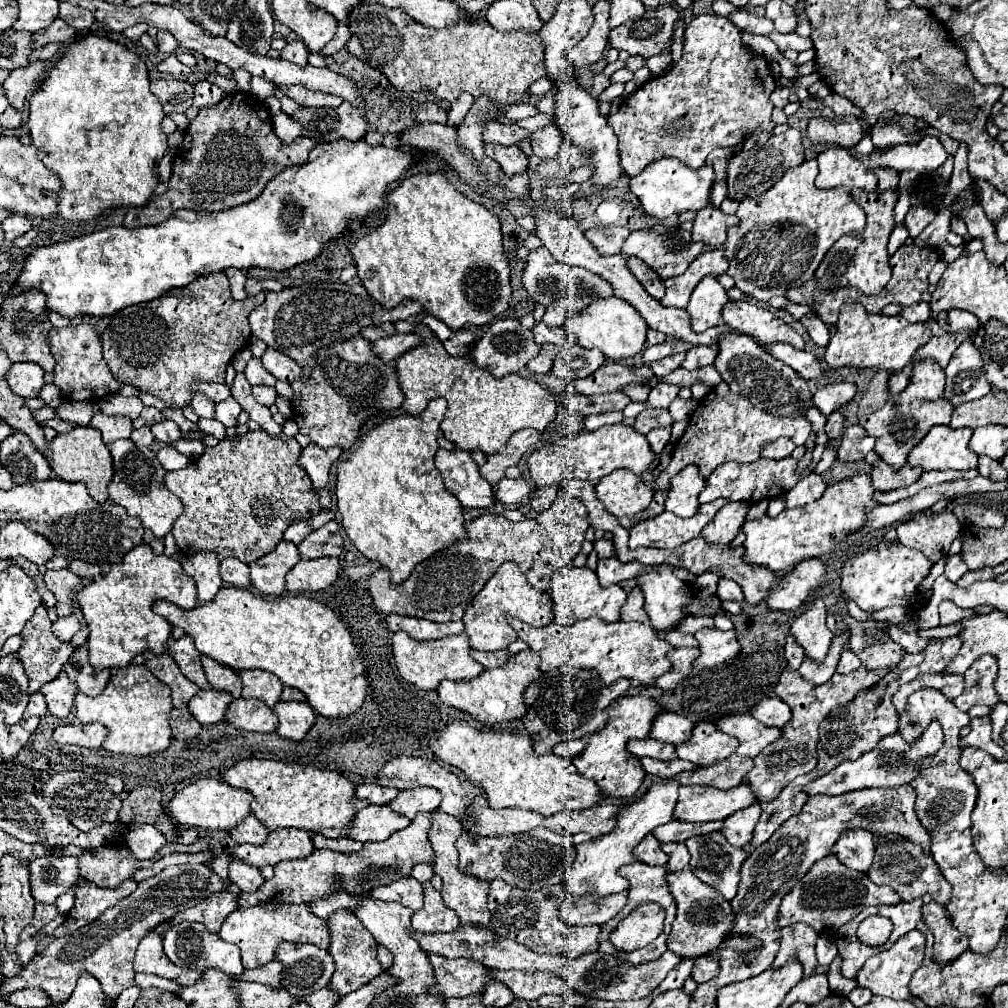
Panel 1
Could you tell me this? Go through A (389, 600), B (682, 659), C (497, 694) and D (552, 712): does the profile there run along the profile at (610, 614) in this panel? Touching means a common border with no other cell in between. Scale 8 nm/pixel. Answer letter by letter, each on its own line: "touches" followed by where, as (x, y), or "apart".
A: touches (553, 574)
B: apart
C: apart
D: apart

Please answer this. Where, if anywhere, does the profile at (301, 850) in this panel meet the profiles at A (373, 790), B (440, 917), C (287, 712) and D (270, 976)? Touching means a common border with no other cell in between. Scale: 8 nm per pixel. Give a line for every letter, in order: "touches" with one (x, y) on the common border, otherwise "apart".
A: apart
B: apart
C: apart
D: apart

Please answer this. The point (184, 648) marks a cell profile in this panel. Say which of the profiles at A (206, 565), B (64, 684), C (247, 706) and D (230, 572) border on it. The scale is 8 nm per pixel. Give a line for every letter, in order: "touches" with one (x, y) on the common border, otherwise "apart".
A: apart
B: apart
C: apart
D: apart

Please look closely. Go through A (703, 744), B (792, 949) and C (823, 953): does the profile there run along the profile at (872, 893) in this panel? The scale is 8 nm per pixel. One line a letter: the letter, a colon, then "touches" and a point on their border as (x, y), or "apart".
A: apart
B: touches (802, 922)
C: touches (827, 934)

